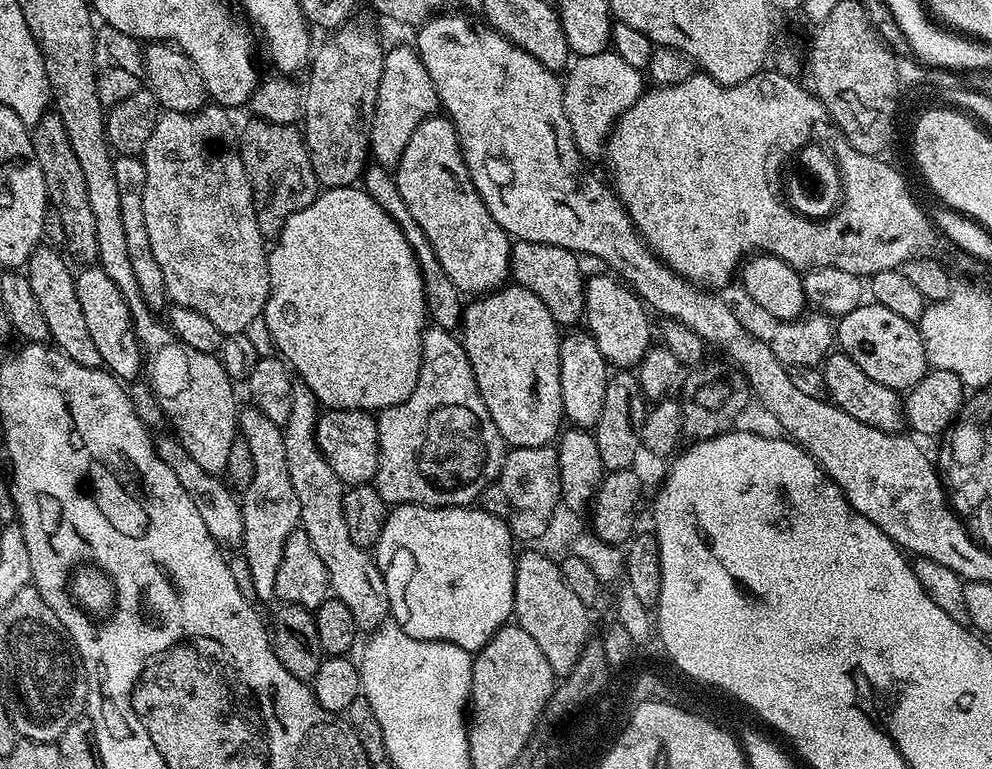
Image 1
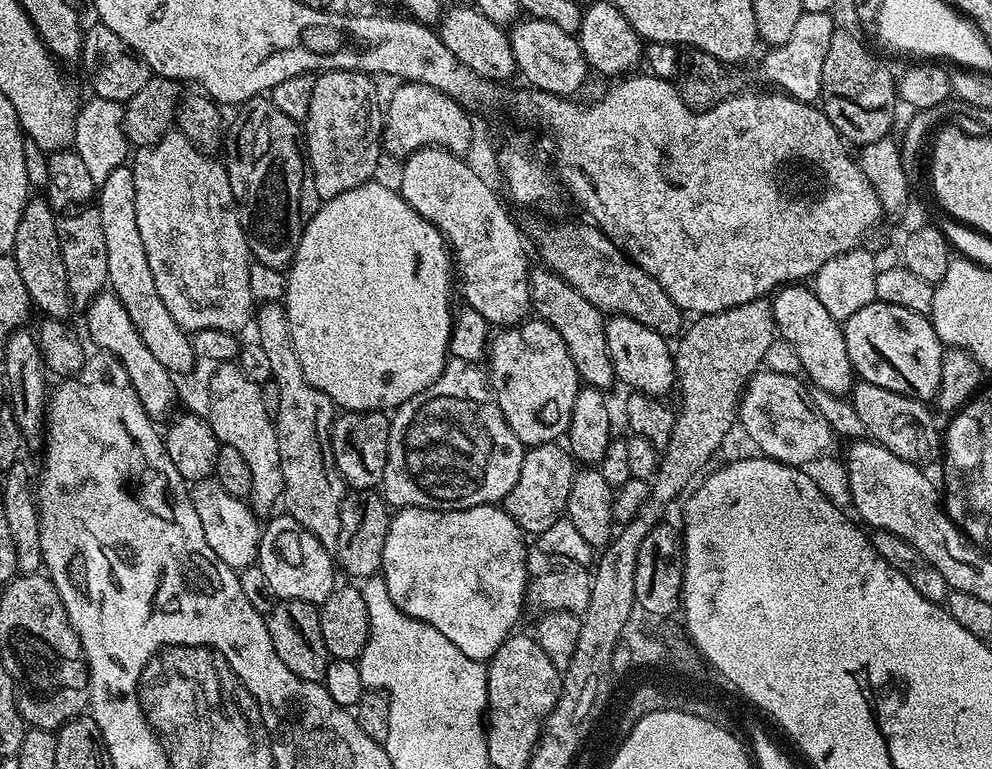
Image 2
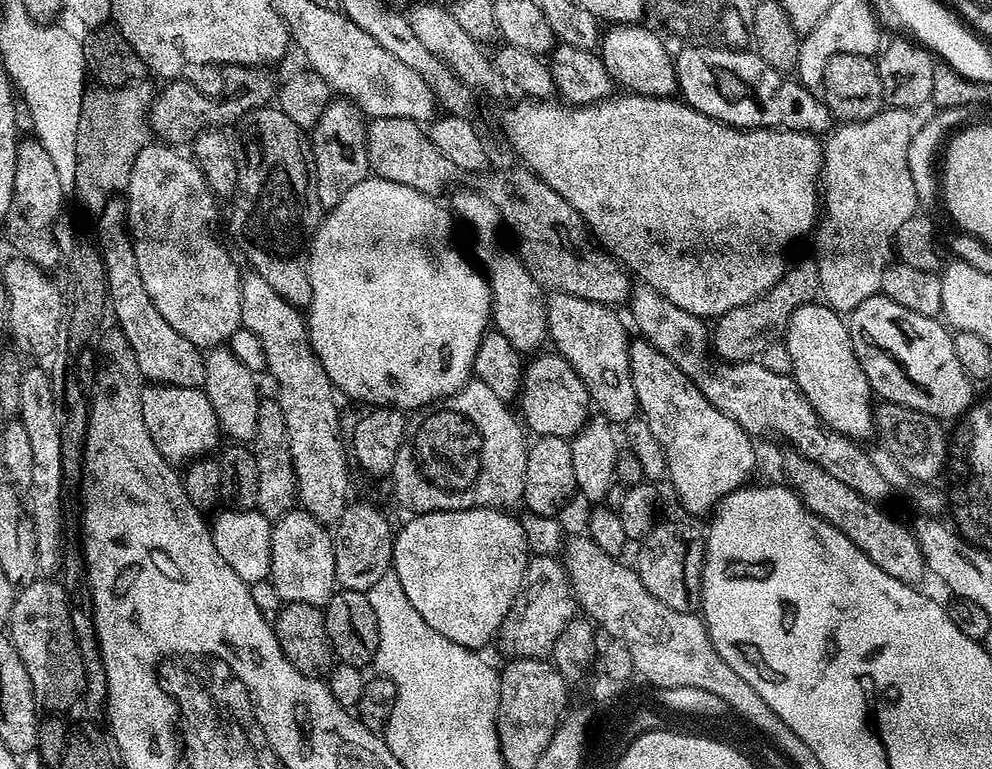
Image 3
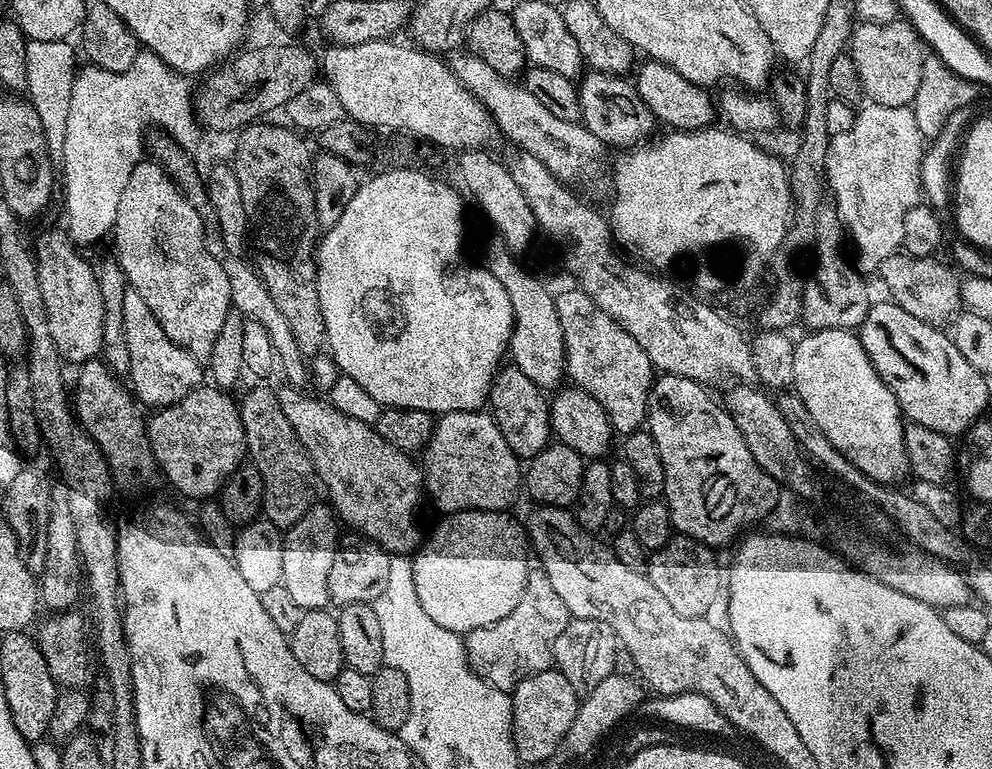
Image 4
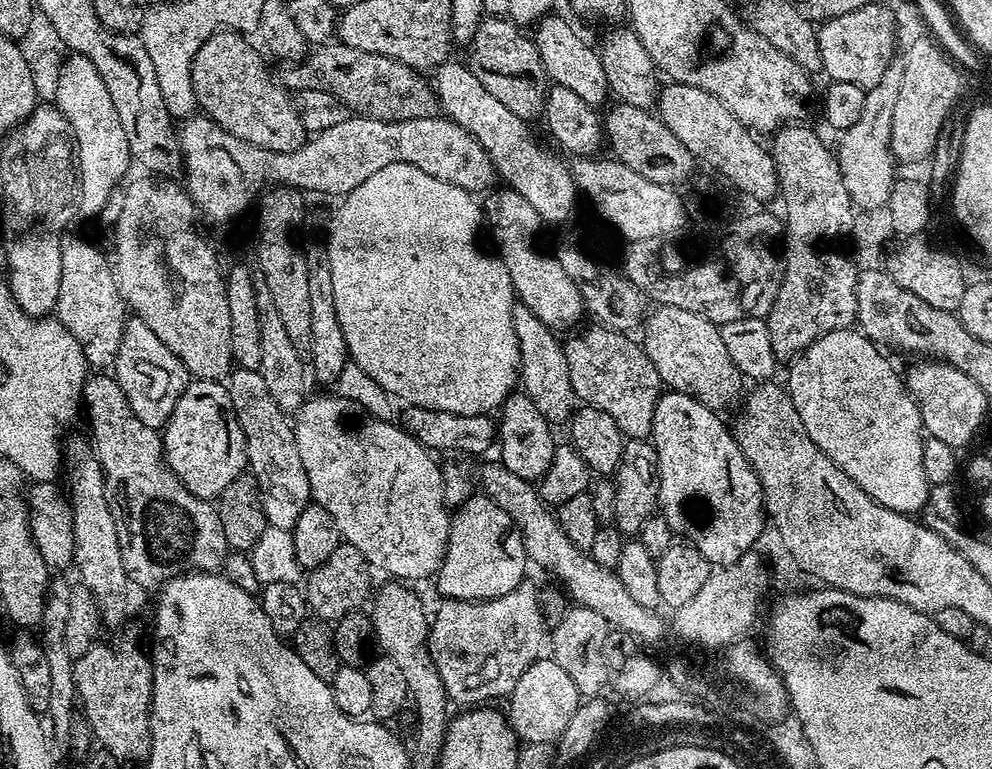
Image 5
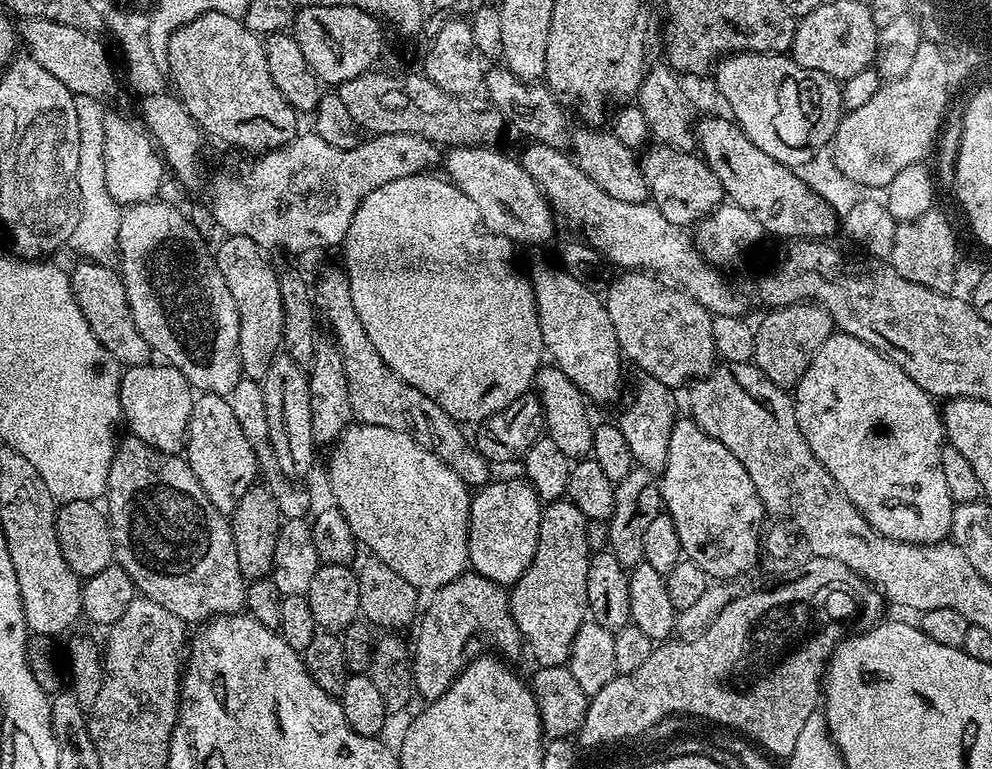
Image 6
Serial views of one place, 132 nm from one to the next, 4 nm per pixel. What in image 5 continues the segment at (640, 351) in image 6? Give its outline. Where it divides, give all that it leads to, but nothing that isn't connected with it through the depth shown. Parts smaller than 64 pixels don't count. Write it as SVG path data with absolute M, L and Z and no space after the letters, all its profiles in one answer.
M660 306L655 311L647 317L648 334L642 339L642 347L658 370L661 385L690 394L707 408L730 407L740 396L742 377L722 343L720 325L702 318L702 314L690 314L690 310L678 310L674 306Z

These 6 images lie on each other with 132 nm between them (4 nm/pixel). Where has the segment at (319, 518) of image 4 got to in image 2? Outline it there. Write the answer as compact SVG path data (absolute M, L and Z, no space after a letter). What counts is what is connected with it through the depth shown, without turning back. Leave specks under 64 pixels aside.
M287 514L276 516L268 525L263 525L258 563L262 574L266 574L266 582L270 582L270 590L282 600L301 600L319 606L338 584L333 553L324 548L310 530Z

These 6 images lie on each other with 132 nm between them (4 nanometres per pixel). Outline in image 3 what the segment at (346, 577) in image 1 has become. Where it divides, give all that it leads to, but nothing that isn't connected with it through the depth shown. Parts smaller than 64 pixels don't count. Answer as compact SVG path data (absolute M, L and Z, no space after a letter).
M260 277L260 296L242 296L243 327L249 328L262 342L266 350L267 370L278 380L280 390L279 402L282 414L286 418L286 434L290 442L290 458L294 462L296 475L296 495L299 507L309 512L315 520L325 526L335 525L336 520L350 503L348 497L348 460L346 444L340 441L340 412L336 409L337 393L334 391L330 378L316 357L312 343L308 340L308 325L301 309L294 307L266 278Z

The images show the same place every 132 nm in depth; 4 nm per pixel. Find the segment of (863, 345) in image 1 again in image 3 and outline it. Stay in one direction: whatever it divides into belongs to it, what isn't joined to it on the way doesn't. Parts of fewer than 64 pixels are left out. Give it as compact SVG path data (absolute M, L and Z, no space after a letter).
M877 294L850 313L847 325L854 354L881 401L910 406L941 422L955 421L972 407L974 381L954 354L953 333L937 317L914 314L889 296Z

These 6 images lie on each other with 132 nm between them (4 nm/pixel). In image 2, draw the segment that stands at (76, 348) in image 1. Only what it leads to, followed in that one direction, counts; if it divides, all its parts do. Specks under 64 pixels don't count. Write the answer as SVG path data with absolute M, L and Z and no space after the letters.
M36 198L29 199L28 205L24 207L22 210L22 218L18 221L18 234L14 238L14 246L11 250L11 255L16 257L16 265L18 266L18 270L22 274L22 286L26 286L26 294L28 297L32 299L33 305L37 309L41 308L43 315L50 319L67 321L67 316L74 312L72 307L72 299L70 298L70 292L68 287L66 286L66 266L62 266L62 246L58 246L58 226L54 226L54 214L50 210L50 206L48 205L47 199L40 198L40 200L36 200Z

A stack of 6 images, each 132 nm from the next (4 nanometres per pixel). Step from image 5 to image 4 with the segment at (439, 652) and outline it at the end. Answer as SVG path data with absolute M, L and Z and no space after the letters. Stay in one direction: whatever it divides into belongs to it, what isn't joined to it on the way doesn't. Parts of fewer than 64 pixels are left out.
M533 567L526 578L522 598L518 598L518 606L514 606L514 610L510 610L506 618L490 626L476 628L463 637L468 664L487 684L494 688L511 690L525 676L547 672L553 667L554 638L558 638L558 634L566 630L569 619L566 602L558 598L544 569Z

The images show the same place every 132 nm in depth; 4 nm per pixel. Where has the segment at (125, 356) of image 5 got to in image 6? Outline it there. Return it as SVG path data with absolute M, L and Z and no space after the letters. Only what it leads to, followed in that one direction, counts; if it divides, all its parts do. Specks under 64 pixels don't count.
M167 362L133 364L125 367L120 377L120 411L123 423L128 423L127 431L146 446L171 456L185 451L193 399L188 379Z

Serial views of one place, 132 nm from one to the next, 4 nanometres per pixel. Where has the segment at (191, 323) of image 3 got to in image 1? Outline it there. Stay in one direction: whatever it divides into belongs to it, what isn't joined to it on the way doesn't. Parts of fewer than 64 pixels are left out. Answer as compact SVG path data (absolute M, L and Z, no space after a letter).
M215 102L200 108L197 112L164 112L157 119L154 134L150 134L142 153L146 170L146 186L142 193L142 214L146 214L146 234L150 234L150 250L154 250L154 259L157 260L158 266L162 266L162 278L167 299L172 304L186 306L190 310L198 310L198 314L210 318L210 322L214 322L214 326L218 326L218 330L225 336L235 332L244 332L254 318L262 315L268 295L272 293L268 273L266 237L258 230L252 187L248 181L246 166L242 166L242 158L237 141L234 139L234 132L232 136L232 120L228 116L231 116L229 109Z

